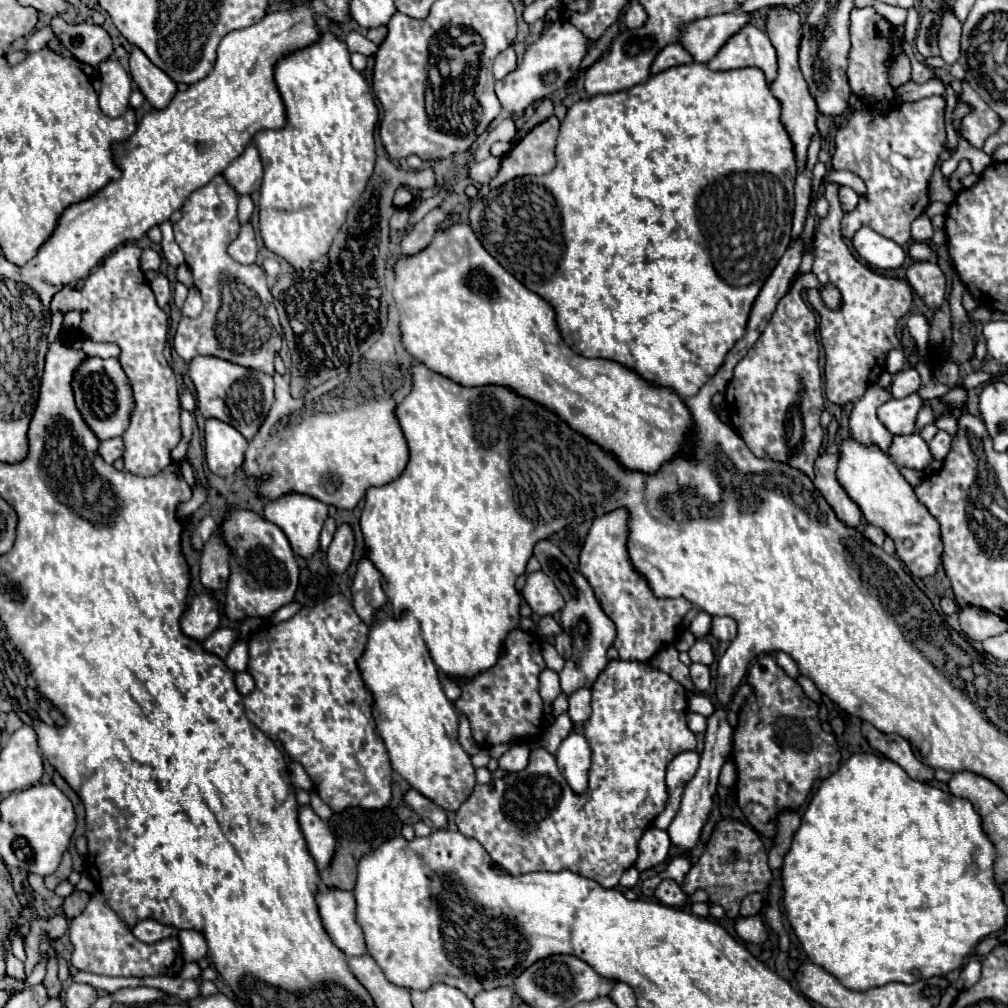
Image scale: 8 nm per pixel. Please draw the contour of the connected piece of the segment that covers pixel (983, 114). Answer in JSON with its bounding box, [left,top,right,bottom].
[960,82,1000,148]

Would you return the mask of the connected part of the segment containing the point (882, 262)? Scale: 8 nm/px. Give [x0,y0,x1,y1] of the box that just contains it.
[852,226,906,270]

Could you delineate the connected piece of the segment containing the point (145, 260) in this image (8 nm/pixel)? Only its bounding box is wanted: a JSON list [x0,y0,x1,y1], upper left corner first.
[142,248,162,272]

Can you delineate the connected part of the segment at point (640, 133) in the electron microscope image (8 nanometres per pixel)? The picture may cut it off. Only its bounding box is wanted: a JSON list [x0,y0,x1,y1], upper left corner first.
[470,64,796,398]

